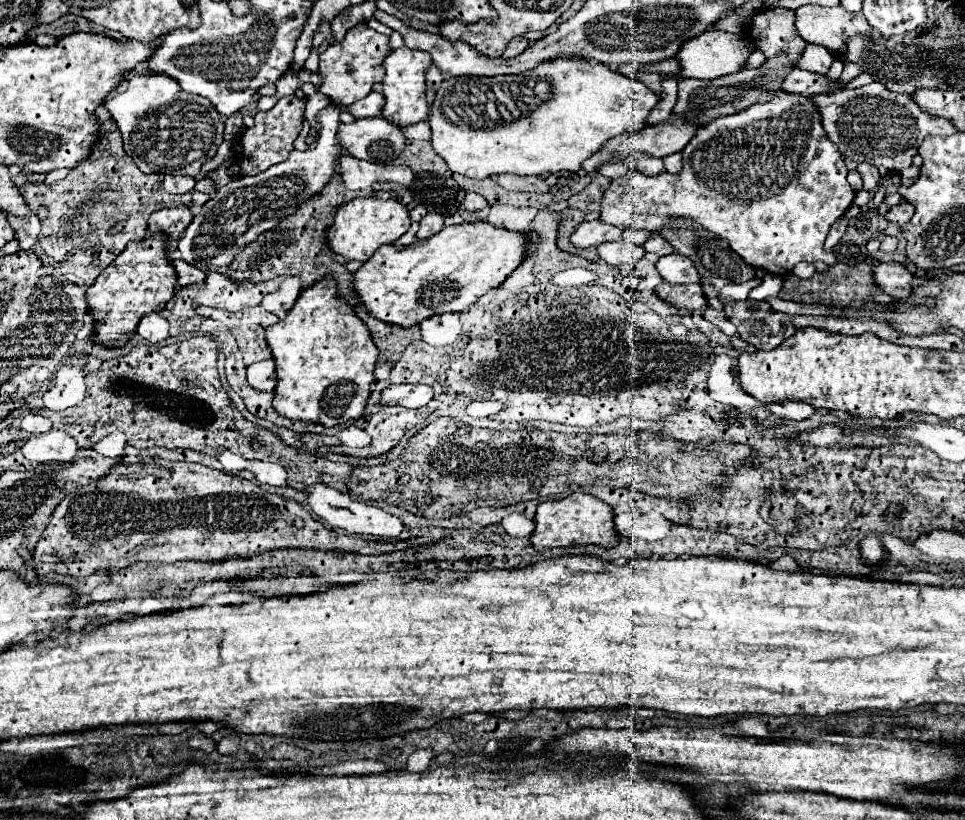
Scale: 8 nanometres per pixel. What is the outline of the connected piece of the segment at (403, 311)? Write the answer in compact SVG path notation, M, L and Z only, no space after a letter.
M467 223L467 225L453 225L445 227L437 235L415 241L407 247L397 245L381 245L379 251L371 255L353 275L353 291L357 293L359 301L367 307L367 311L383 323L397 325L397 327L413 327L419 325L423 319L433 315L441 315L447 311L463 311L471 303L475 303L487 291L499 287L505 277L521 265L527 255L527 237L523 233L497 229L491 223Z

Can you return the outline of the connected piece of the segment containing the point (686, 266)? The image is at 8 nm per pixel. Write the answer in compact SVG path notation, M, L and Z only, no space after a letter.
M677 253L659 257L657 271L661 277L671 285L683 285L683 283L699 283L699 273L693 267L691 259L685 259Z

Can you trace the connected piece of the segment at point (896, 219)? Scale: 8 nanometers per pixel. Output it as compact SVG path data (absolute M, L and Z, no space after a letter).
M899 203L885 213L885 219L895 225L905 225L913 217L913 213L915 213L915 209L911 203Z

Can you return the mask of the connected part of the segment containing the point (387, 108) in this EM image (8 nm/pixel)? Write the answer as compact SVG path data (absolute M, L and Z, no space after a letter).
M407 47L395 49L383 61L385 77L383 77L383 115L397 127L407 127L419 121L425 121L429 115L429 105L425 101L425 69L431 65L431 55L425 51L413 51Z

